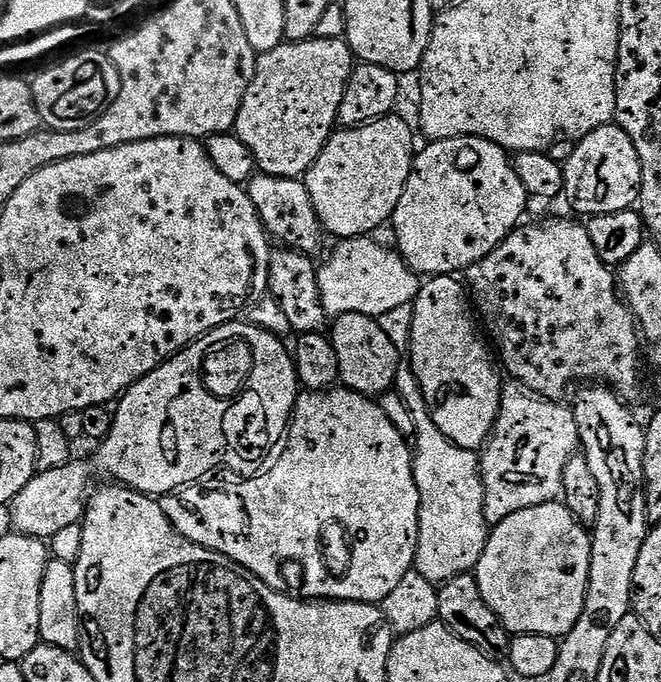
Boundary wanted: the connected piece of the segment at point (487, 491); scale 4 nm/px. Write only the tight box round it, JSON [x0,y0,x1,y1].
[480,387,580,526]

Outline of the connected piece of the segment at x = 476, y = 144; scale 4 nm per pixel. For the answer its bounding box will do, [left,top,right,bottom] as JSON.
[390,136,530,278]

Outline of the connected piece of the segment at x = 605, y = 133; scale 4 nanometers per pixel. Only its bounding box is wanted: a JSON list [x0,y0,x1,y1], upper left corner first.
[563,122,642,218]

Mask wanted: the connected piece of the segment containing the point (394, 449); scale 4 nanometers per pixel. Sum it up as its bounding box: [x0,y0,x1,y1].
[159,386,420,605]

